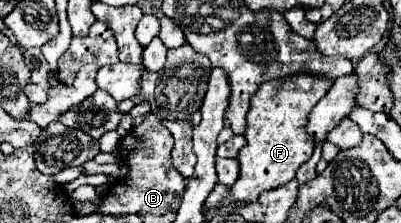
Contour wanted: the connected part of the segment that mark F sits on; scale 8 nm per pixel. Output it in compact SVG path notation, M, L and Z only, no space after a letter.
M294 74L287 78L265 82L251 98L251 110L247 114L245 140L247 146L239 150L239 178L231 186L231 194L237 202L255 202L261 192L279 188L295 178L295 172L313 154L313 142L305 134L305 124L311 108L327 94L331 80L309 74Z

